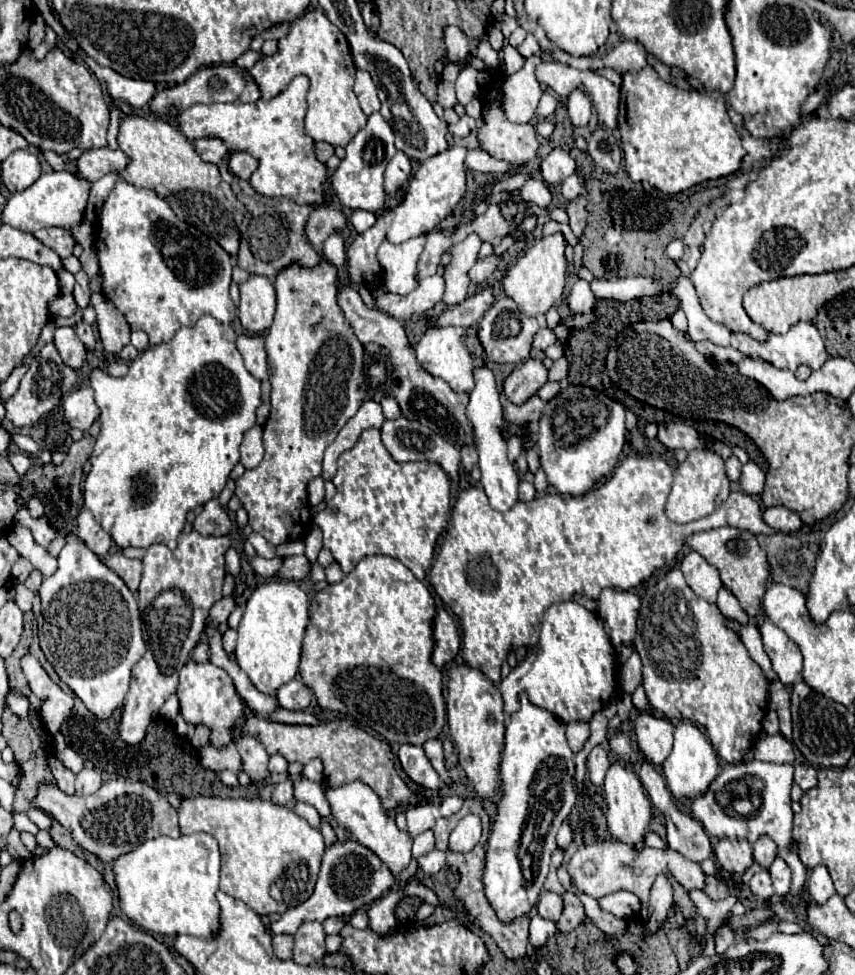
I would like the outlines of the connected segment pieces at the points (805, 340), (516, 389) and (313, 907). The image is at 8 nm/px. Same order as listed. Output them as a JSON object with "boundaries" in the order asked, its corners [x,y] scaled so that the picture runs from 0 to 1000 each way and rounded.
{"boundaries":[[[[932,330],[930,334],[923,336],[920,343],[899,343],[899,347],[895,351],[888,351],[874,343],[855,343],[855,355],[874,365],[892,367],[895,371],[904,373],[906,377],[918,377],[918,379],[932,379],[932,375],[937,375],[937,373],[944,373],[946,377],[956,379],[965,371],[963,347],[956,341],[953,332],[944,332],[944,330]]],[[[616,367],[609,375],[605,375],[593,388],[588,402],[600,414],[612,414],[640,392],[640,377],[633,369]]],[[[404,862],[404,864],[389,864],[387,868],[380,870],[378,884],[375,884],[375,894],[373,903],[368,907],[368,913],[361,923],[354,927],[336,933],[324,946],[317,948],[319,958],[345,958],[352,946],[357,944],[371,944],[378,946],[385,939],[396,939],[396,942],[408,942],[415,937],[422,929],[432,929],[448,917],[453,917],[460,907],[464,907],[464,896],[460,896],[443,880],[439,874],[427,870],[425,866],[415,862]]]]}

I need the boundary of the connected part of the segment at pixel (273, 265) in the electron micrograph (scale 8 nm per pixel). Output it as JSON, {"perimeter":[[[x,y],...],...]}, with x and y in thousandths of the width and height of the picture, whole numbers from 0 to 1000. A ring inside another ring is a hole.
{"perimeter":[[[265,160],[256,168],[258,183],[270,191],[275,201],[287,209],[289,219],[282,230],[282,250],[277,258],[277,273],[289,277],[291,281],[305,281],[319,287],[329,277],[338,273],[352,273],[352,275],[366,275],[378,269],[378,265],[366,256],[366,252],[359,246],[357,240],[357,228],[368,215],[368,211],[350,211],[336,203],[308,203],[305,199],[298,199],[294,195],[291,187],[284,187],[275,183],[265,174]],[[301,201],[301,203],[298,203]]]}

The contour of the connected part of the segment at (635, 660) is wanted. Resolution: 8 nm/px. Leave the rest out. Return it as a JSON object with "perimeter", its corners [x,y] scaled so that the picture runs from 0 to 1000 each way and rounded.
{"perimeter":[[[740,667],[738,675],[726,683],[726,704],[731,710],[740,712],[747,702],[750,702],[750,677],[747,671]]]}

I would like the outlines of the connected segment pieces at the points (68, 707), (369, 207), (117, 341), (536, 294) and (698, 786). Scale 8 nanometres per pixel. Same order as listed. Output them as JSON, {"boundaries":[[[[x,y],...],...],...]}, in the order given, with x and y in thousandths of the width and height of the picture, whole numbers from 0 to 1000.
{"boundaries":[[[[29,671],[25,675],[25,685],[27,691],[34,699],[36,710],[48,716],[48,741],[50,745],[64,753],[69,749],[69,745],[74,743],[74,738],[85,730],[85,716],[81,712],[76,712],[57,693],[55,689],[48,685],[48,681],[36,673]]],[[[439,115],[432,119],[432,125],[425,133],[415,137],[415,142],[406,148],[406,160],[399,164],[396,172],[387,181],[387,195],[394,199],[401,211],[411,215],[429,215],[429,217],[446,217],[450,211],[450,197],[448,197],[448,176],[453,166],[462,160],[462,137],[453,123]]],[[[116,299],[106,302],[106,314],[111,316],[113,336],[120,359],[127,363],[142,361],[142,357],[151,353],[149,328]]],[[[658,238],[635,242],[626,246],[621,252],[616,252],[614,258],[605,265],[602,273],[593,279],[588,287],[588,297],[595,306],[600,306],[607,312],[607,316],[616,324],[637,322],[658,304],[658,293],[663,283],[663,267],[658,261],[661,252],[663,252],[663,246]]],[[[794,741],[789,745],[787,757],[787,769],[773,784],[780,808],[789,818],[813,818],[813,814],[822,814],[822,810],[827,810],[827,806],[836,800],[836,794],[841,794],[839,773],[827,755],[808,741]]]]}

